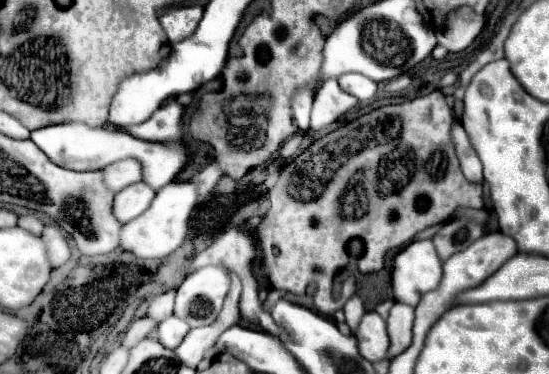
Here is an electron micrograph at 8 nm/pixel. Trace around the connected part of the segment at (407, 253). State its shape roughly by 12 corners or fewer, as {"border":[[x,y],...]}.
{"border":[[431,239],[393,259],[395,301],[415,307],[441,281]]}

